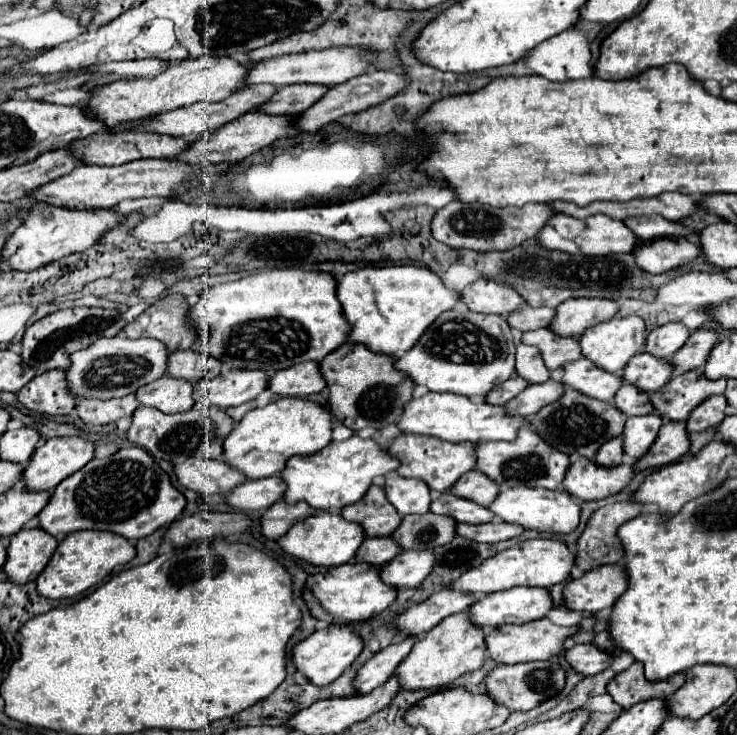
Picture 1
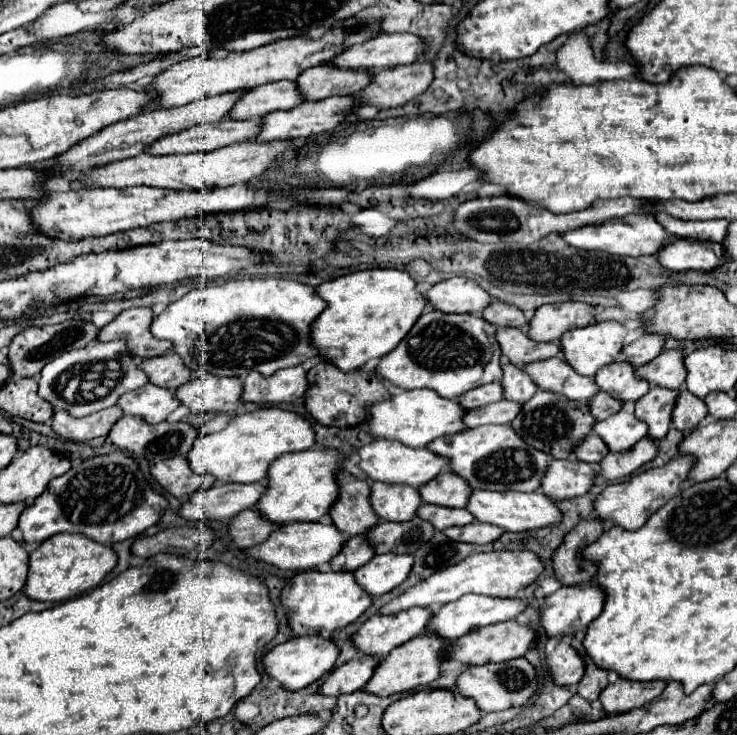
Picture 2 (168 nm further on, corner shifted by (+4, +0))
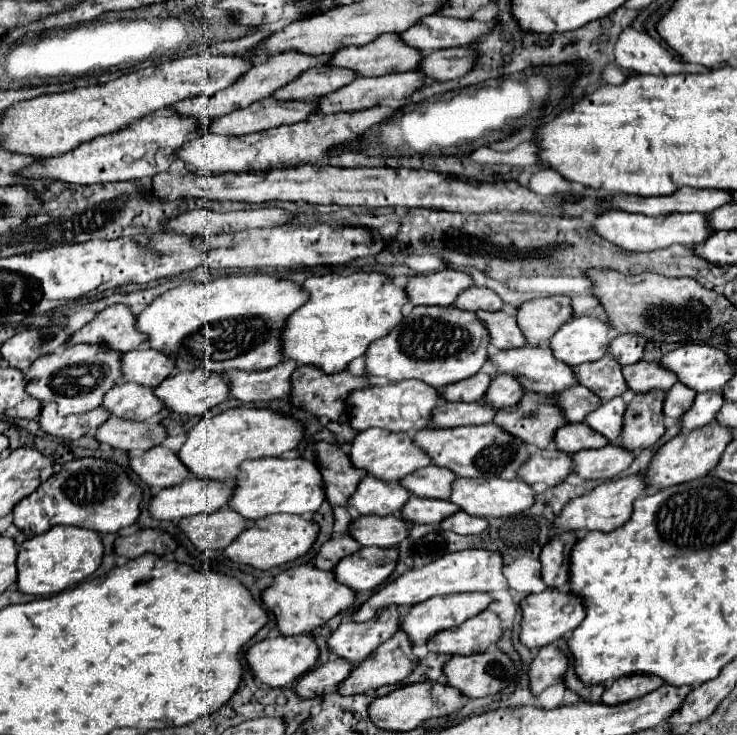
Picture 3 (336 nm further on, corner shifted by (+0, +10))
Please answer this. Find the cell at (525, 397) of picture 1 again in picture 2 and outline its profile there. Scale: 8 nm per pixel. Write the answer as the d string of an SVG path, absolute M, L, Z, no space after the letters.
M501 399L497 403L489 403L485 407L467 411L463 421L467 427L481 427L489 423L511 423L517 417L517 411L521 411L519 403L509 403L509 399Z

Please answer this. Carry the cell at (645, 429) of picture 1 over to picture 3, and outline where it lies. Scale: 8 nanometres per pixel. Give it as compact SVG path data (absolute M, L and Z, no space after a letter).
M613 397L607 403L601 403L595 411L591 411L585 417L585 423L595 429L597 433L605 435L609 441L617 441L621 433L621 423L623 423L623 413L625 413L625 401L623 397Z

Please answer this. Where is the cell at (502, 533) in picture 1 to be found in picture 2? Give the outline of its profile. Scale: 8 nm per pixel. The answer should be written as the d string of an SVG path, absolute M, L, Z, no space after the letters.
M471 523L465 527L447 527L443 531L449 539L453 541L465 541L465 543L475 543L475 545L487 545L487 543L495 543L505 529L501 527L493 527L487 523Z

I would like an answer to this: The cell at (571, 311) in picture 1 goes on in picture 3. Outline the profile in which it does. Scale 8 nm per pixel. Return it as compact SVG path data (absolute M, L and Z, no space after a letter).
M545 297L525 301L517 307L517 323L527 339L529 347L553 337L553 333L571 319L569 297Z

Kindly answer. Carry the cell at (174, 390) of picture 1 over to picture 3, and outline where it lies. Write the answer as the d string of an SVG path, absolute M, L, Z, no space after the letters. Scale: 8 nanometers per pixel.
M117 383L109 389L109 393L105 393L101 407L111 415L129 421L145 421L163 409L151 387L141 387L135 383Z

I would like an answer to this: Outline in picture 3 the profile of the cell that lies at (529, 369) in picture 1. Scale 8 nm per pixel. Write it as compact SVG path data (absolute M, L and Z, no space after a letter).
M497 375L485 397L481 399L485 405L491 405L493 409L505 409L505 407L511 407L511 405L517 405L517 401L521 401L523 397L523 387L519 385L519 381L513 377L513 375Z

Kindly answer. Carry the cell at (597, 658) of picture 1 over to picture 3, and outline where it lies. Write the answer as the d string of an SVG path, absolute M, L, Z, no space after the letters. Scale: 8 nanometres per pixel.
M541 647L529 665L529 689L533 695L539 695L543 689L561 683L567 671L567 657L555 647Z

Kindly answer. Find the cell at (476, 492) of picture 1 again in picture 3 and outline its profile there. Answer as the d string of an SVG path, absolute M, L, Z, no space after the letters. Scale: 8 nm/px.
M427 465L423 469L417 469L415 473L403 477L399 483L405 483L405 489L409 489L417 497L433 497L433 499L449 499L451 495L451 483L455 475L437 465Z

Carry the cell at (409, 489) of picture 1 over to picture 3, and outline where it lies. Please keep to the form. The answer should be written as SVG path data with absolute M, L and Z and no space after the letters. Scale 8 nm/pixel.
M365 475L353 497L349 497L347 507L355 509L359 515L397 515L409 497L411 493L401 483L385 483L373 475Z

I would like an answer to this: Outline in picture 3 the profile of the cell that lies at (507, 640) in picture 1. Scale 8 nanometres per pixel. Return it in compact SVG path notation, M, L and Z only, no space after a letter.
M483 611L463 625L445 629L433 635L427 641L431 653L449 653L449 655L471 655L485 653L501 637L503 625L493 611Z

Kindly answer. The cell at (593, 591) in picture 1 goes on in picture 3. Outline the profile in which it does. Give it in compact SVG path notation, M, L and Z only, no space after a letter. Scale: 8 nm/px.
M545 589L537 595L527 595L521 599L521 631L519 631L519 641L529 647L545 647L565 635L569 635L585 617L583 605L575 595L561 593L557 589Z

